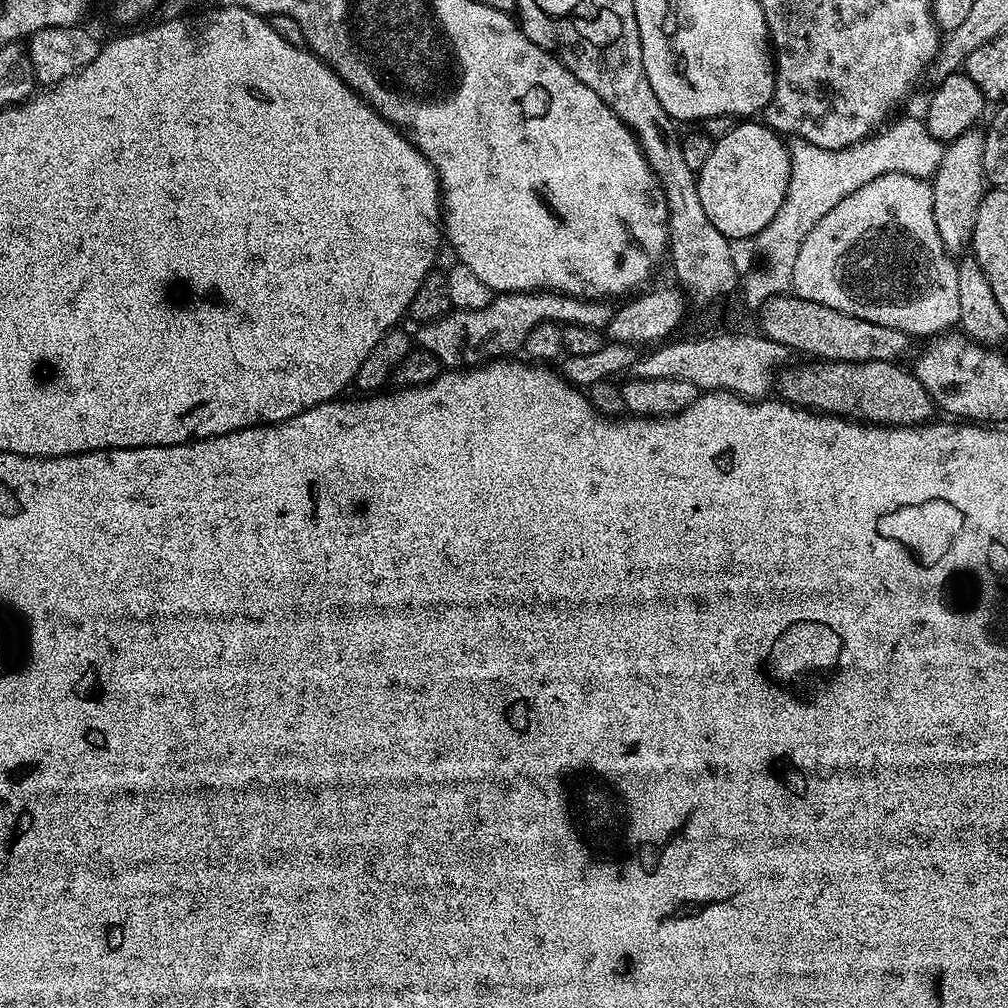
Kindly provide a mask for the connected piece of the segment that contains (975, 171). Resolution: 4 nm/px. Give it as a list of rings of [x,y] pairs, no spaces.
[[[979,127],[971,128],[959,138],[951,141],[943,149],[940,165],[931,177],[932,209],[934,210],[934,226],[938,226],[938,238],[942,238],[949,253],[965,251],[971,241],[974,222],[978,214],[978,206],[986,191],[982,154],[984,153],[984,132]]]

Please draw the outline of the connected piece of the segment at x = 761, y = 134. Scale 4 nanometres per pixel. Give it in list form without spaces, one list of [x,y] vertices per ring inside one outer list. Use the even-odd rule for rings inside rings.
[[[756,122],[737,123],[734,130],[730,130],[722,139],[715,141],[710,150],[710,158],[706,158],[706,166],[702,166],[698,173],[696,185],[698,198],[714,222],[714,230],[728,237],[729,241],[751,241],[774,218],[783,199],[786,198],[787,186],[791,182],[791,158],[789,145],[777,133],[768,127],[767,123]]]

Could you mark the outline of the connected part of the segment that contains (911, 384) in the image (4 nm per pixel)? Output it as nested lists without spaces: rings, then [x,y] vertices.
[[[830,360],[808,364],[800,364],[797,368],[785,367],[779,373],[778,392],[780,388],[779,395],[787,403],[877,426],[927,424],[933,419],[934,405],[926,386],[922,386],[915,371],[908,369],[907,372],[899,368],[899,363],[890,360]]]

